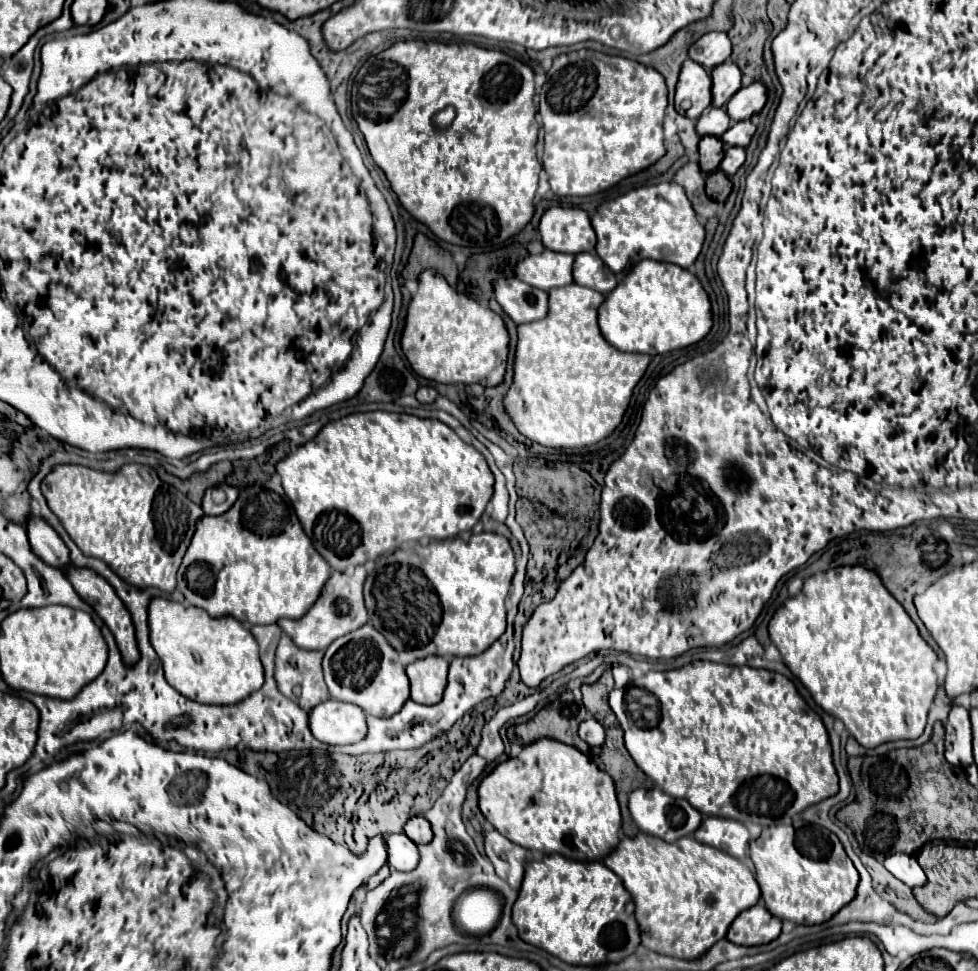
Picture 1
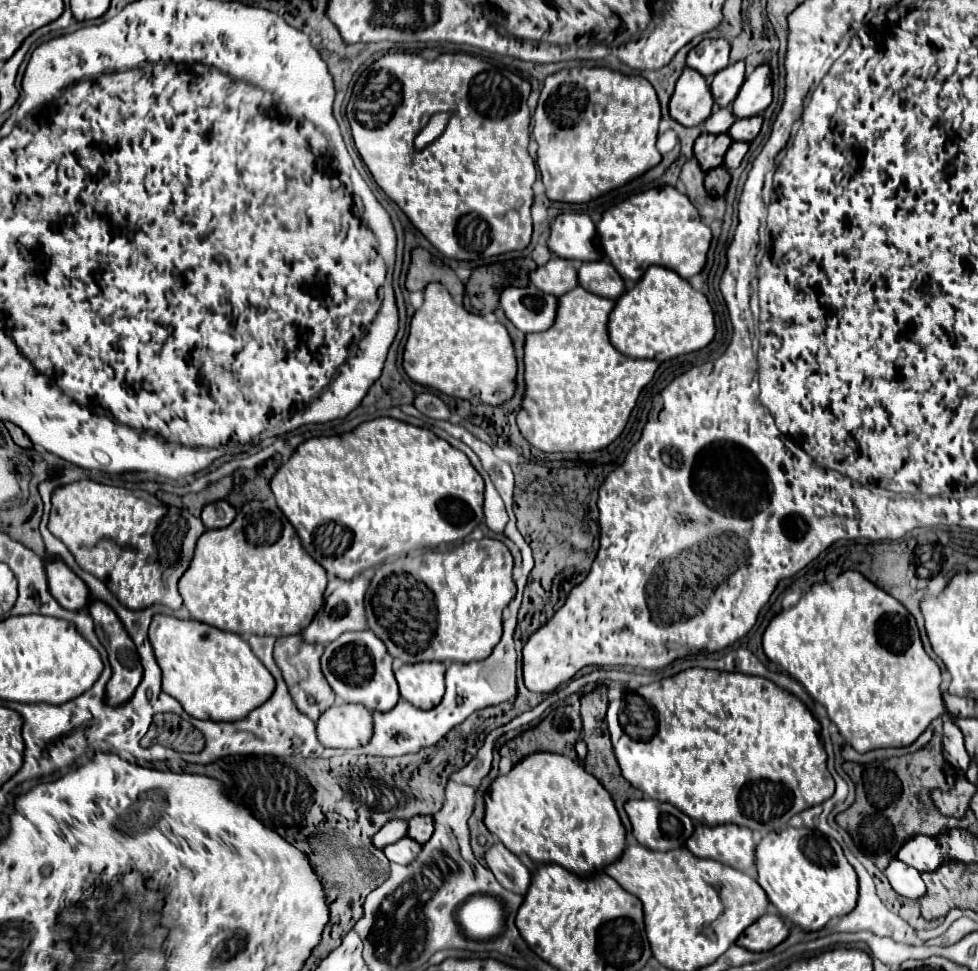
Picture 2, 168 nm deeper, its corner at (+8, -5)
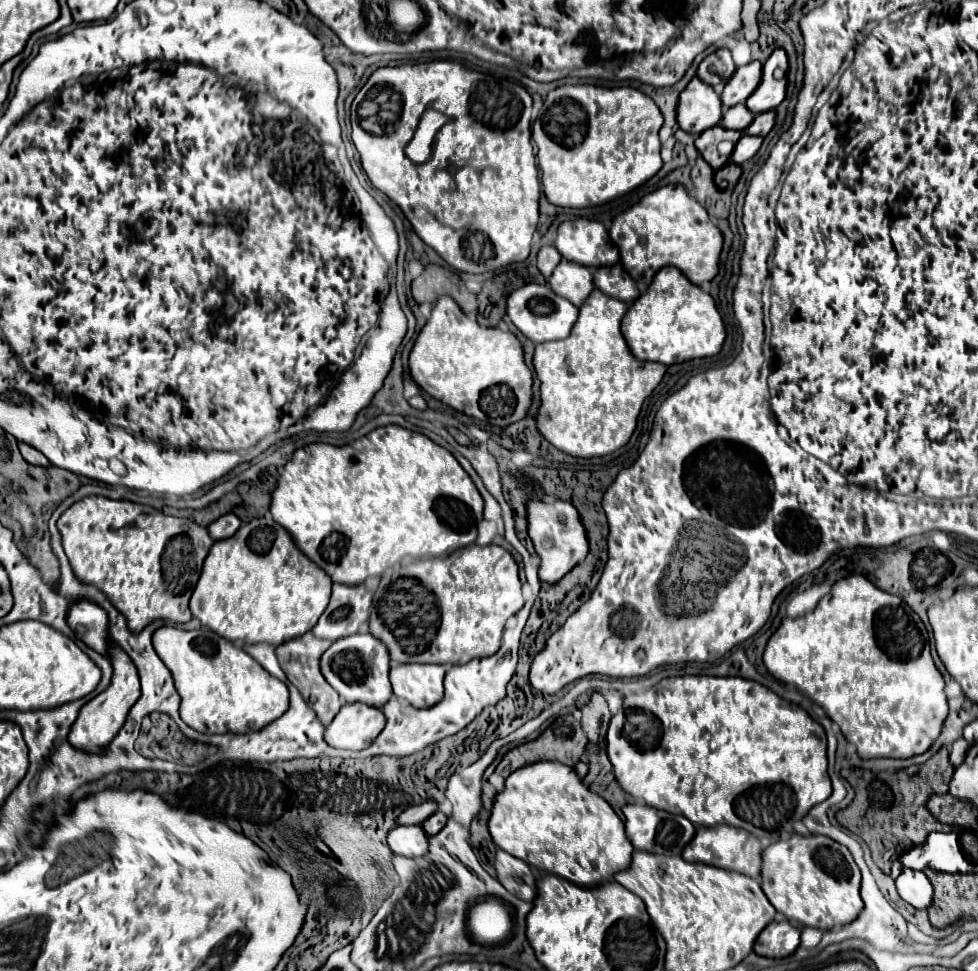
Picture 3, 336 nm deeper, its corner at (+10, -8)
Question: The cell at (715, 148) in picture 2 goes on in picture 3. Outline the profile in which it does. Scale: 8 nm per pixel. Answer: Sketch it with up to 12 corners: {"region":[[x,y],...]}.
{"region":[[720,126],[704,130],[696,138],[700,156],[718,170],[728,156],[718,154],[722,140],[738,142],[738,130]]}

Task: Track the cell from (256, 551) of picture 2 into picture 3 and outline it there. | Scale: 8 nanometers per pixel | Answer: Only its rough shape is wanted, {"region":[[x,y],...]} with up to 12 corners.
{"region":[[272,518],[216,540],[192,616],[230,642],[282,644],[332,580]]}

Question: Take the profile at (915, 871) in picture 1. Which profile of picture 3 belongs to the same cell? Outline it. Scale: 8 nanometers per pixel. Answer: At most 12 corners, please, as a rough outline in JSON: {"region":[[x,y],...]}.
{"region":[[904,868],[896,878],[902,900],[928,908],[932,886],[924,872]]}

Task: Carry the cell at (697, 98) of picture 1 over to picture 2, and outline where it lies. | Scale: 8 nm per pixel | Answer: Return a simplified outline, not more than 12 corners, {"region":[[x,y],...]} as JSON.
{"region":[[686,67],[670,99],[684,127],[710,117],[714,97],[698,71]]}

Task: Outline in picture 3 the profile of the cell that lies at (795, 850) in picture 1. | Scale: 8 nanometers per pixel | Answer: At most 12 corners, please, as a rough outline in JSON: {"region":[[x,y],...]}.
{"region":[[794,836],[762,852],[762,890],[798,926],[862,912],[846,846]]}

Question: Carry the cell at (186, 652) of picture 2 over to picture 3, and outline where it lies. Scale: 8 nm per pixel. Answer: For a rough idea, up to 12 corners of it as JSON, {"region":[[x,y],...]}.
{"region":[[160,626],[156,654],[198,732],[260,730],[288,688],[208,628]]}

